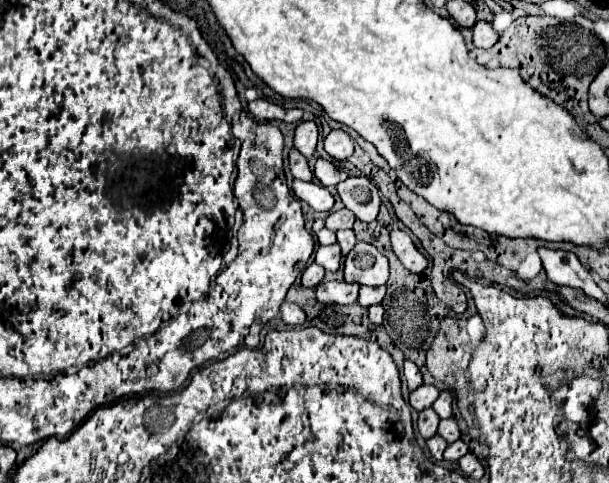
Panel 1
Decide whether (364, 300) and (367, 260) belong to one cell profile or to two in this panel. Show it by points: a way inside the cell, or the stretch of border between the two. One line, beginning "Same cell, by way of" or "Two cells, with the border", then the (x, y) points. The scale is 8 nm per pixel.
Two cells, with the border (361, 285), (373, 287), (386, 285)

